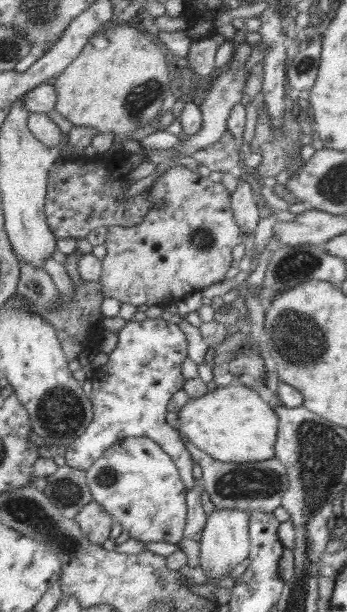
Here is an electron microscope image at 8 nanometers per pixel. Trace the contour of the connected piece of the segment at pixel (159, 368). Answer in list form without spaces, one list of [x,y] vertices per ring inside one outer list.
[[[164,316],[146,318],[142,322],[126,322],[118,333],[117,345],[109,353],[108,361],[89,371],[87,378],[93,383],[93,421],[65,451],[66,466],[87,470],[116,441],[125,437],[146,436],[170,455],[182,482],[186,484],[186,491],[192,489],[196,485],[196,479],[192,476],[193,457],[188,453],[178,430],[166,422],[168,403],[185,383],[181,367],[186,357],[188,340],[176,324],[176,318]]]

